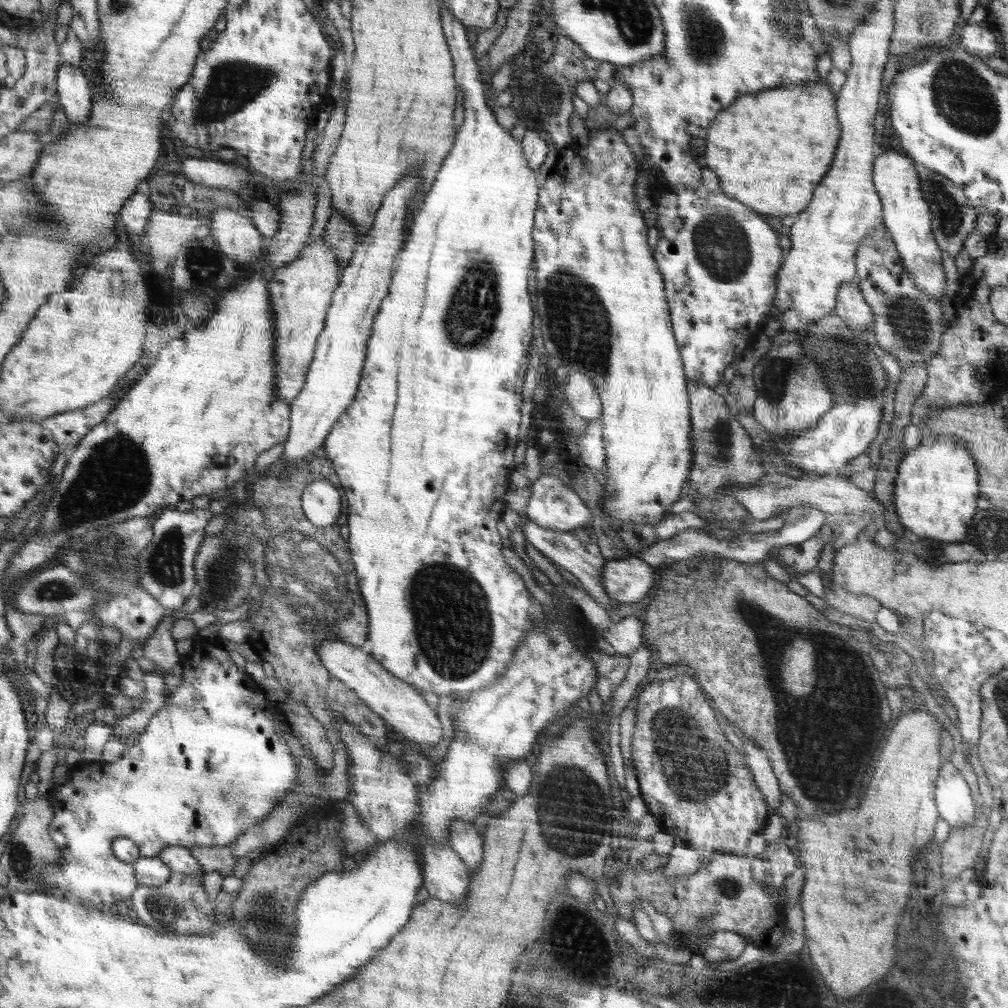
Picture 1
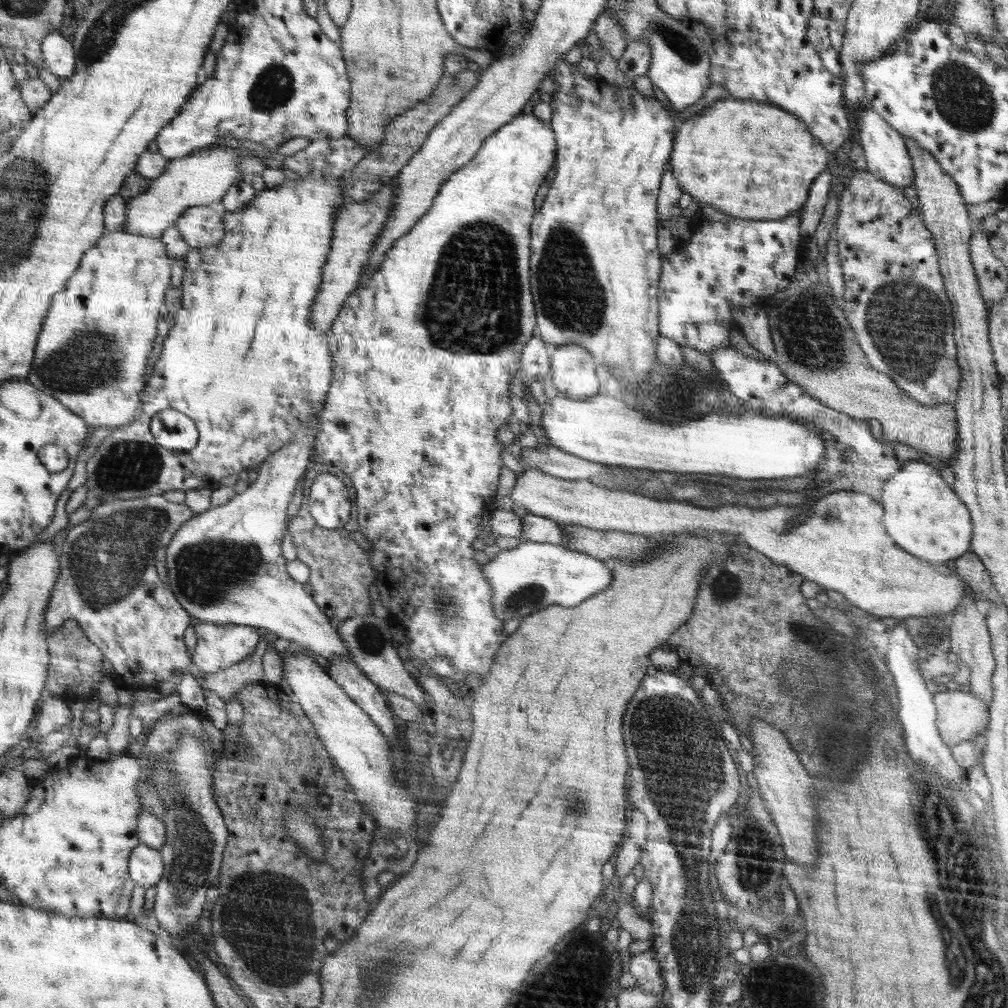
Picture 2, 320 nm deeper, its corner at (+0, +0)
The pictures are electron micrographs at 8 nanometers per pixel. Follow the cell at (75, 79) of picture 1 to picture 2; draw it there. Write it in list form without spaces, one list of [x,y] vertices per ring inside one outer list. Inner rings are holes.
[[[54,31],[43,42],[43,53],[49,69],[64,81],[77,73],[77,52],[73,40],[62,31]]]

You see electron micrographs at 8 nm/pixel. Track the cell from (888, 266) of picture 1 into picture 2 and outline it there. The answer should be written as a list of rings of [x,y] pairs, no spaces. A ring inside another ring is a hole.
[[[856,170],[856,174],[852,176],[849,188],[840,196],[840,206],[838,210],[838,218],[836,220],[835,234],[837,236],[841,267],[845,279],[844,292],[844,312],[848,321],[851,323],[853,330],[857,335],[857,341],[865,351],[868,361],[874,370],[882,371],[896,381],[897,385],[909,395],[910,398],[917,399],[924,406],[932,406],[934,404],[944,404],[952,402],[952,398],[958,394],[958,386],[960,386],[961,372],[958,368],[957,346],[955,338],[952,338],[952,306],[946,290],[944,290],[944,280],[940,276],[941,268],[938,268],[938,254],[936,240],[933,234],[924,226],[922,213],[914,212],[912,204],[908,202],[908,198],[904,196],[902,189],[898,189],[892,184],[883,182],[876,176],[870,174],[870,171]]]

